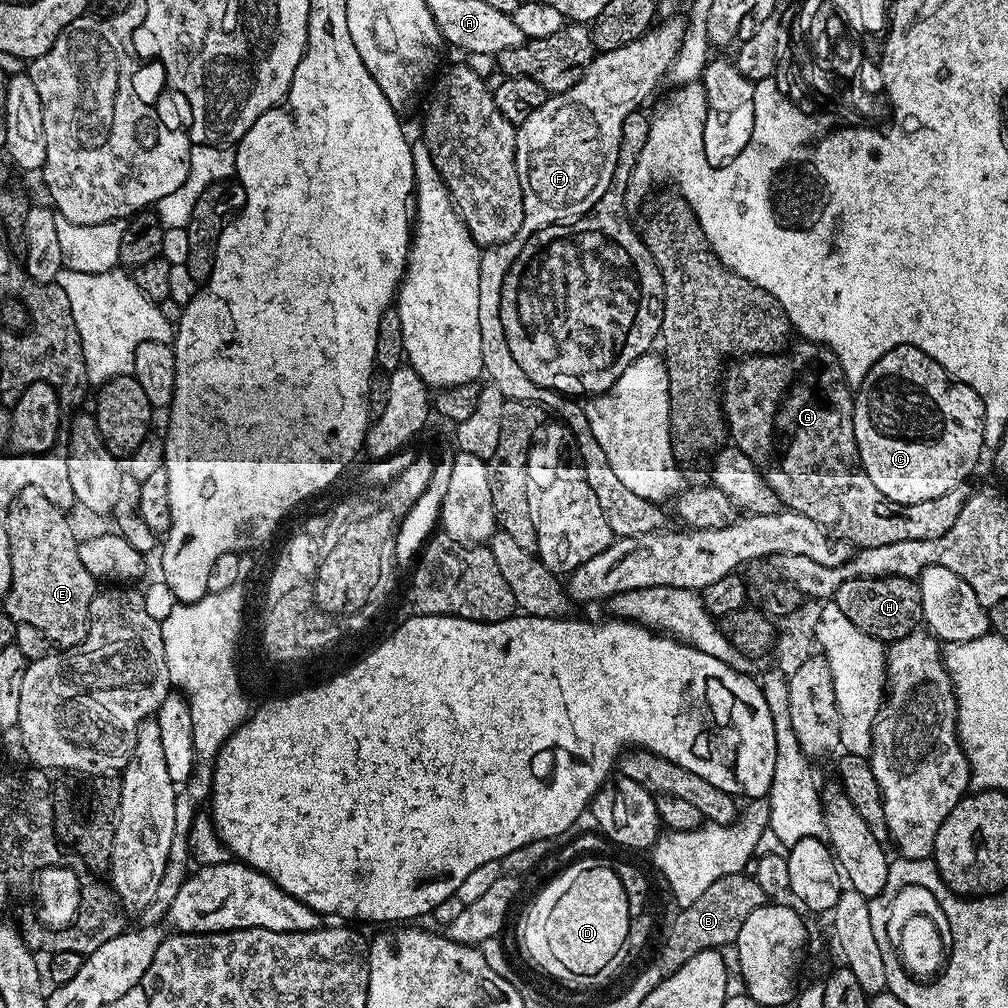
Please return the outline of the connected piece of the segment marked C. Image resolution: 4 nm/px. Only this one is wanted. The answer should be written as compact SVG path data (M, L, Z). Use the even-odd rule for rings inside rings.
M909 344L898 346L866 374L858 386L852 405L854 414L854 438L860 451L860 467L882 490L886 498L903 504L926 502L926 498L938 498L950 490L961 487L964 479L976 468L984 447L984 403L979 394L958 382L930 354Z

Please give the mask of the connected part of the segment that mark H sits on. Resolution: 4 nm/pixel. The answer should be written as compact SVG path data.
M871 576L842 582L842 586L838 586L834 602L838 606L838 610L842 610L842 614L846 614L846 618L850 618L850 622L854 622L854 626L858 626L858 630L862 630L862 634L870 634L870 638L885 642L900 640L906 634L917 631L924 619L920 585L911 576Z

